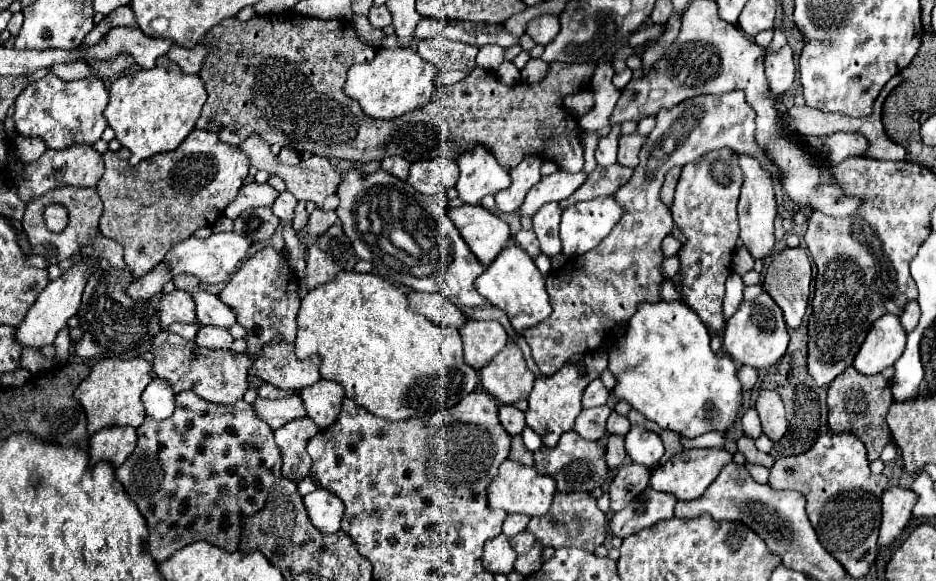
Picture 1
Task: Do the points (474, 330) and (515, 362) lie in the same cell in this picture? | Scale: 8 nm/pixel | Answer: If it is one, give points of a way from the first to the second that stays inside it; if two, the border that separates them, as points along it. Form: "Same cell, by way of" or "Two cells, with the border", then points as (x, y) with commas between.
Two cells, with the border (479, 373), (485, 365), (491, 362), (495, 355), (499, 354), (499, 351), (503, 350), (503, 347), (510, 340)

